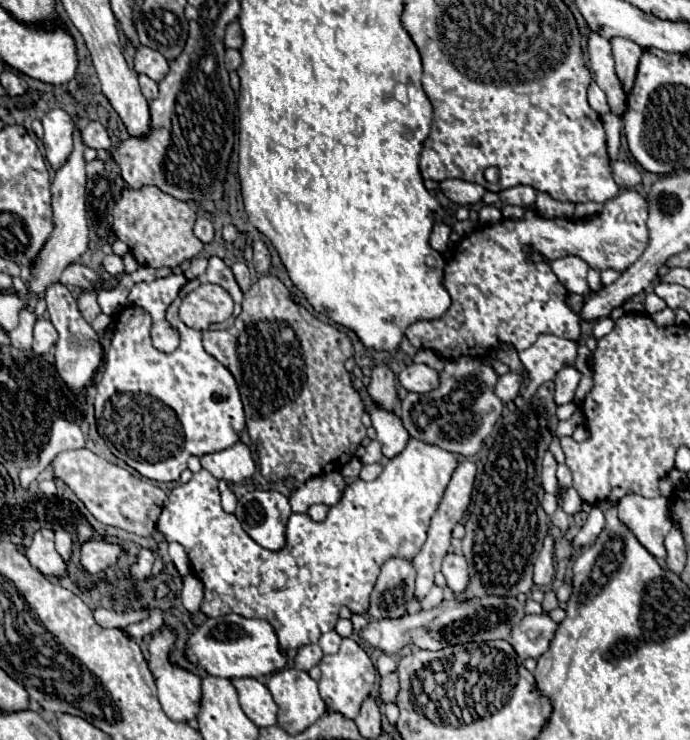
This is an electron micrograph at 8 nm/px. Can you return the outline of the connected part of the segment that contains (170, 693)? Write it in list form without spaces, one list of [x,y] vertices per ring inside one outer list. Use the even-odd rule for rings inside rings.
[[[169,629],[159,631],[151,643],[149,643],[149,669],[157,681],[157,689],[159,689],[159,701],[163,711],[173,719],[173,721],[191,721],[197,717],[199,707],[201,707],[201,677],[195,673],[189,673],[181,667],[175,667],[169,663],[169,649],[175,643],[175,635]]]

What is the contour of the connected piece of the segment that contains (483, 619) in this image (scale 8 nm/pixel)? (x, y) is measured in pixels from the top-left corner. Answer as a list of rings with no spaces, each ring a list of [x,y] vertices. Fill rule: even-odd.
[[[503,597],[503,599],[469,599],[467,603],[459,603],[457,599],[443,599],[441,605],[419,611],[417,615],[403,615],[399,619],[379,619],[369,621],[365,629],[359,631],[359,637],[375,649],[381,649],[387,655],[395,655],[405,645],[415,645],[419,649],[431,649],[439,651],[447,645],[459,645],[459,643],[471,643],[471,641],[491,641],[491,639],[507,639],[511,633],[511,627],[519,623],[519,619],[525,617],[523,603],[519,603],[515,597]]]

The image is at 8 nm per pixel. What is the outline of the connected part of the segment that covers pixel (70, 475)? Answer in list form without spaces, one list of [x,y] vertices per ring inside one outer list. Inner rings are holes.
[[[73,449],[63,451],[53,459],[55,477],[63,479],[69,489],[83,501],[83,505],[89,509],[89,513],[105,523],[115,525],[125,531],[131,531],[141,537],[149,537],[155,529],[155,523],[159,519],[159,511],[163,509],[163,503],[167,499],[165,491],[151,481],[137,479],[127,469],[121,469],[103,457],[91,453],[89,449]]]

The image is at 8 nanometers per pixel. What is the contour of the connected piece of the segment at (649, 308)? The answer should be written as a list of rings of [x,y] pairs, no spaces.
[[[649,293],[647,297],[645,297],[645,311],[649,313],[649,315],[653,315],[653,313],[657,313],[657,311],[663,311],[667,305],[663,303],[663,299],[659,299],[655,293]]]

